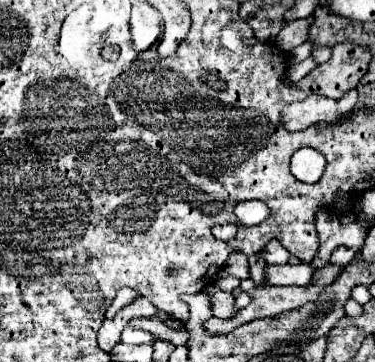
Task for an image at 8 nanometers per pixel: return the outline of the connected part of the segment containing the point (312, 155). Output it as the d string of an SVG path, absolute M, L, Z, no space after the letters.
M304 146L292 154L292 174L300 182L308 182L308 184L318 182L324 168L326 168L326 158L316 148Z

